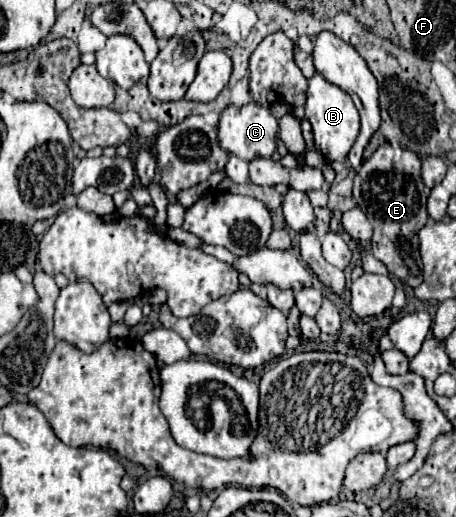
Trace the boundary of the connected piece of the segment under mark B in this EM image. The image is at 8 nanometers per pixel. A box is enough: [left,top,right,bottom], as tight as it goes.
[304,74,360,162]

